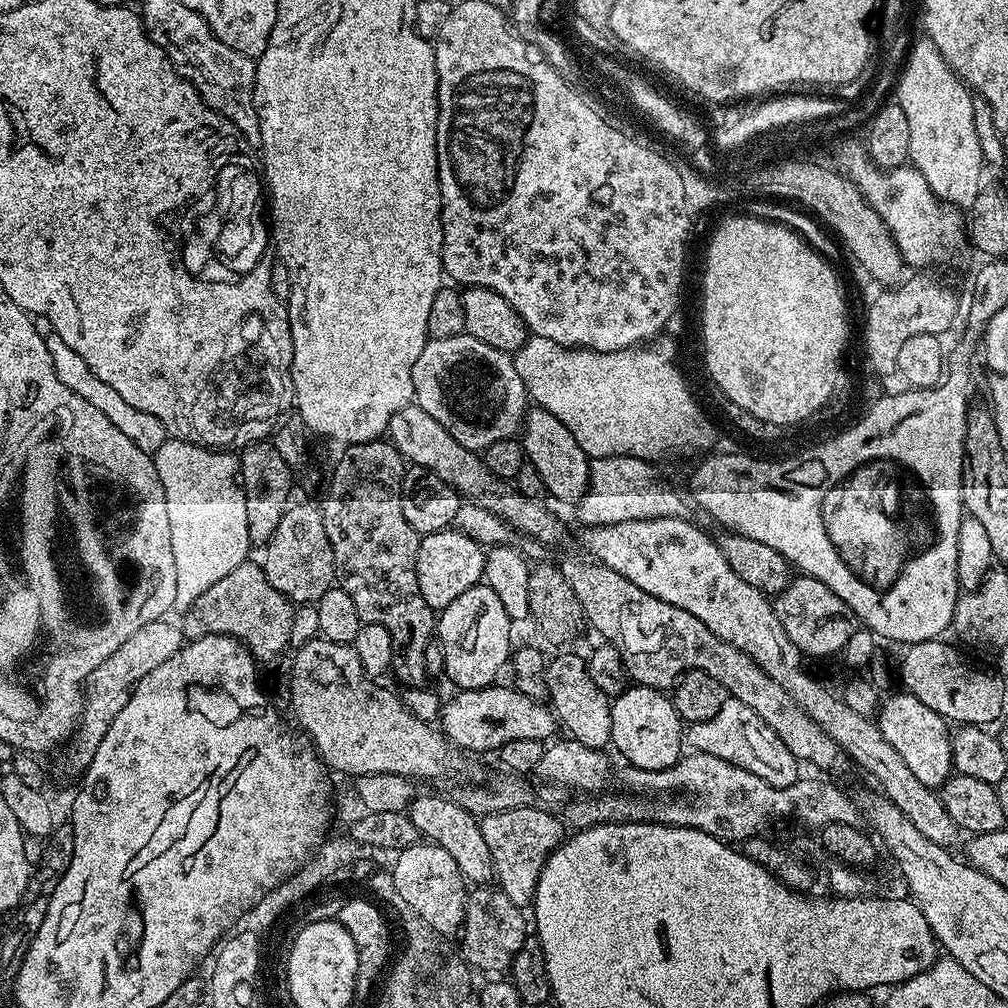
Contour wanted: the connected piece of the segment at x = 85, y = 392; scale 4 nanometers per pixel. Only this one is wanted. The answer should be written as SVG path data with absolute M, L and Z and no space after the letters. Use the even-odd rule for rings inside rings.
M53 334L47 338L47 341L50 358L54 362L54 370L61 382L65 386L70 386L70 390L74 390L74 394L78 394L78 398L86 398L86 402L90 402L90 406L94 406L100 413L106 414L106 418L110 418L110 422L114 422L114 426L118 426L118 430L122 430L122 434L126 434L126 438L130 438L130 442L134 442L134 446L138 446L138 450L154 454L170 439L166 426L162 426L162 422L158 422L158 418L154 418L154 414L146 414L146 410L138 410L134 406L130 406L130 402L125 402L111 386L106 386L106 382L102 382L93 374L90 366L86 366L86 362L82 362L82 357L75 350L70 350L70 346L66 346L66 342L62 342L62 338Z

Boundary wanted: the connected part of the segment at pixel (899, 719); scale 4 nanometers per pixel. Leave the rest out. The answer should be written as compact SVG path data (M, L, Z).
M899 690L892 697L885 699L880 705L878 723L886 742L902 754L902 762L910 766L914 778L922 782L922 786L939 789L949 776L953 775L952 766L952 736L949 721L924 706L911 692Z

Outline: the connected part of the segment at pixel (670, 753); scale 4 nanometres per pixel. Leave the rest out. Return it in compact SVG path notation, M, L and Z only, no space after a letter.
M629 686L611 701L611 747L617 748L633 769L641 772L661 772L674 766L682 755L682 721L671 699L656 688Z

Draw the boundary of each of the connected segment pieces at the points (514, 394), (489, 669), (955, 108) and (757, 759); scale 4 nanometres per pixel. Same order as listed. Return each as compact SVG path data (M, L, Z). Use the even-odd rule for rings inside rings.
M467 334L441 340L429 339L425 344L422 354L418 354L418 362L414 362L414 402L426 410L434 422L446 426L462 446L473 450L482 450L490 446L490 442L513 439L521 431L530 407L528 391L522 378L518 378L512 356L502 350L494 350L494 346L486 346L486 342L478 342L478 338Z
M481 582L466 594L458 594L450 606L439 613L435 621L435 635L445 654L444 676L452 679L457 689L491 688L497 683L496 675L505 671L513 651L512 628L514 621L506 614L498 594Z
M921 38L909 47L894 87L895 103L902 106L910 125L908 158L936 197L961 210L971 209L982 187L980 175L986 172L982 146L978 146L974 130L972 98L968 85L942 58L932 40Z
M733 698L728 699L726 706L722 706L714 718L687 725L686 744L689 749L697 752L714 754L714 758L722 758L722 762L742 766L742 770L758 774L762 782L770 782L770 786L775 788L789 788L802 776L798 759L787 749L778 734L750 706Z

